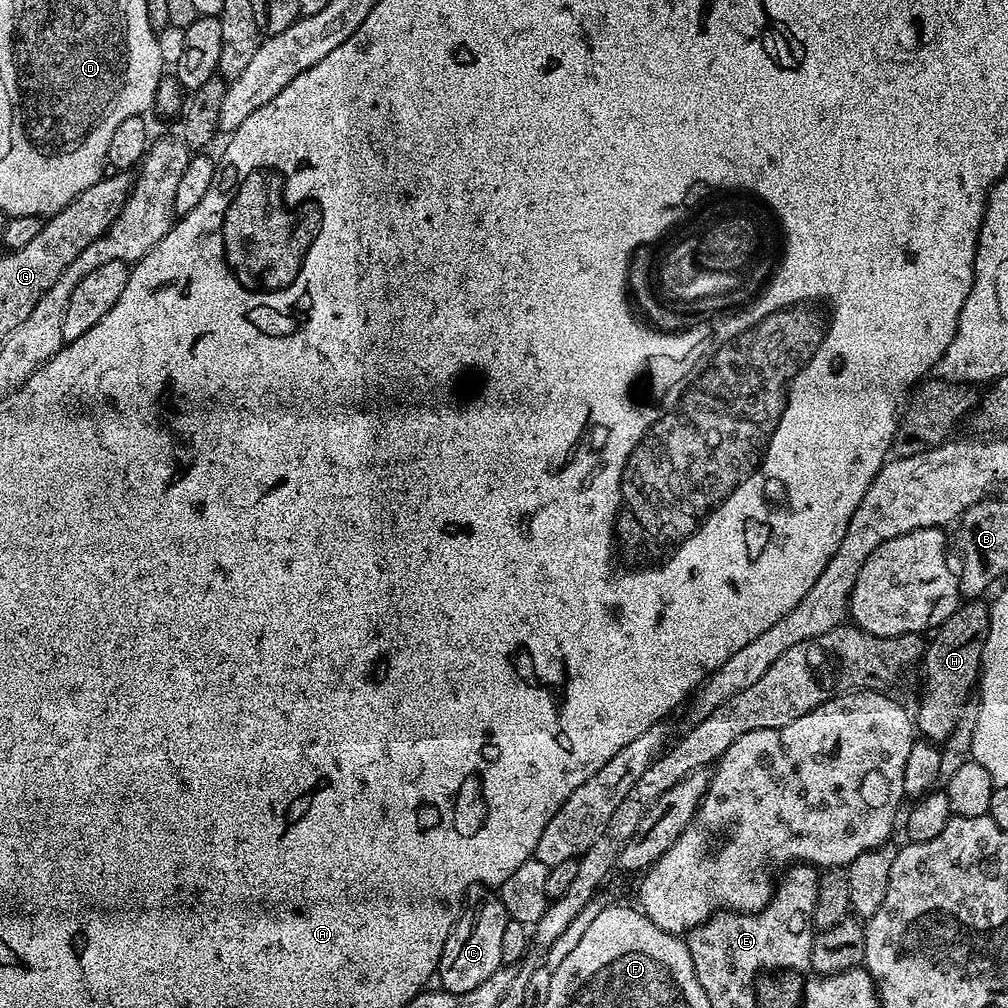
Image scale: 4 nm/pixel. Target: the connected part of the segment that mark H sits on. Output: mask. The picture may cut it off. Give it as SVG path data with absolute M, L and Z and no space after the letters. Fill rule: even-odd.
M972 598L940 623L931 633L922 657L924 689L920 692L920 709L914 712L914 728L929 742L946 742L962 714L965 704L977 687L982 671L984 643L990 626L990 608L980 598Z

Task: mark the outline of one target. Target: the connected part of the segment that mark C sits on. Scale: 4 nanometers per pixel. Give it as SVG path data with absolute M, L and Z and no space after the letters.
M477 886L469 890L460 916L442 950L438 981L443 991L466 994L482 986L490 974L502 967L502 934L508 921L506 906L502 906L499 895L491 887Z

